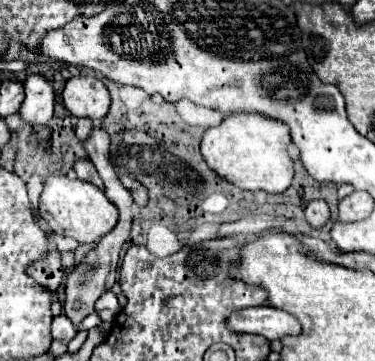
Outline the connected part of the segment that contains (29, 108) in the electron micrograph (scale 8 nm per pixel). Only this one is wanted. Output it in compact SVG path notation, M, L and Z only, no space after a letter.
M28 75L24 81L26 99L20 107L20 115L30 125L44 125L54 113L54 87L44 75Z

